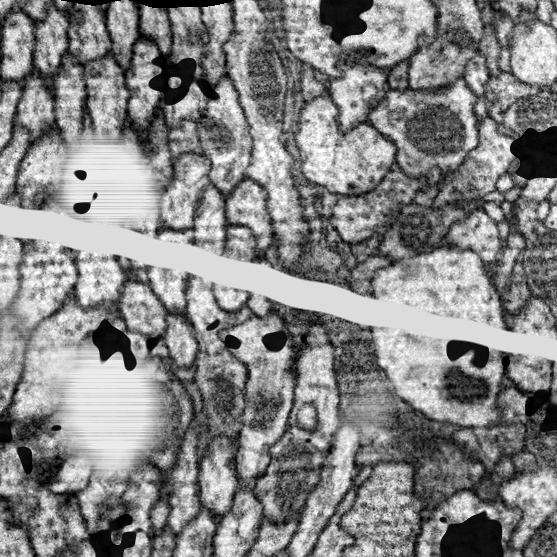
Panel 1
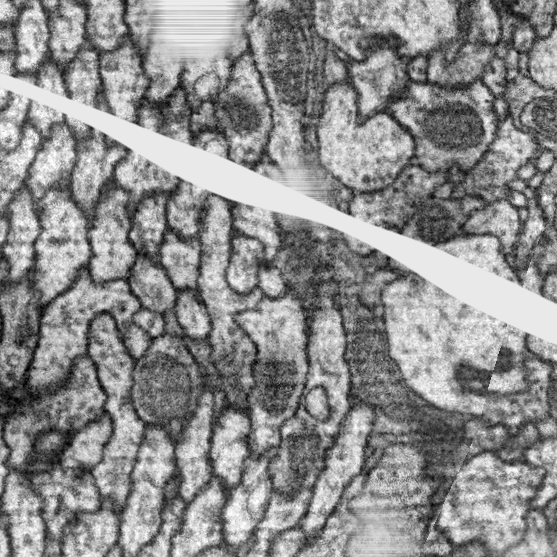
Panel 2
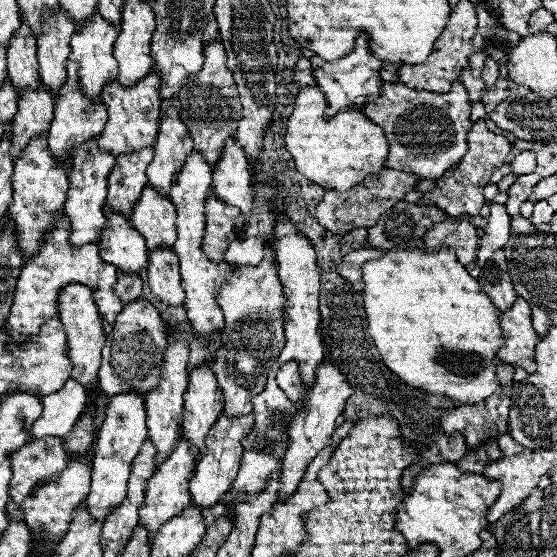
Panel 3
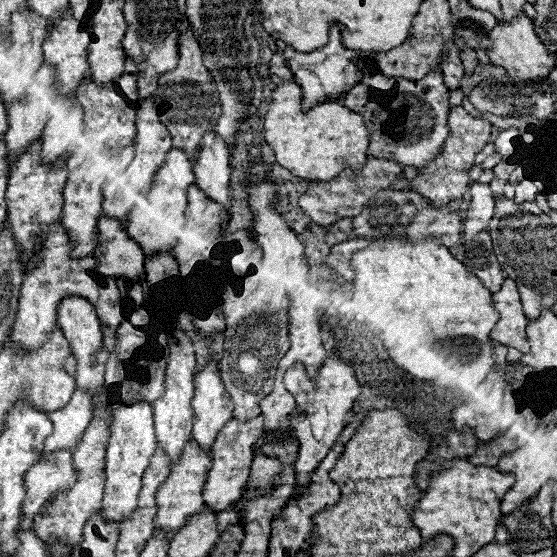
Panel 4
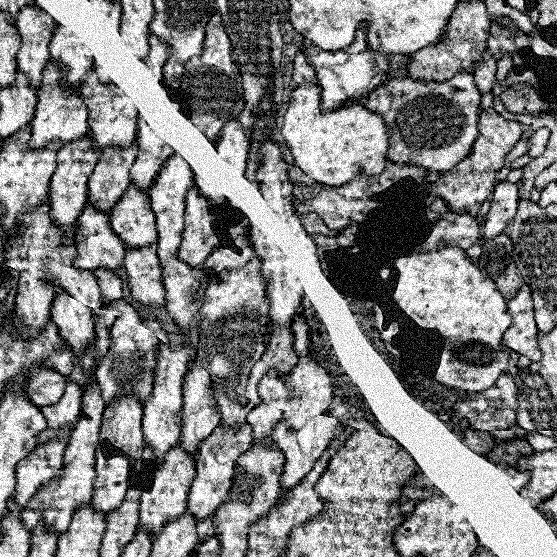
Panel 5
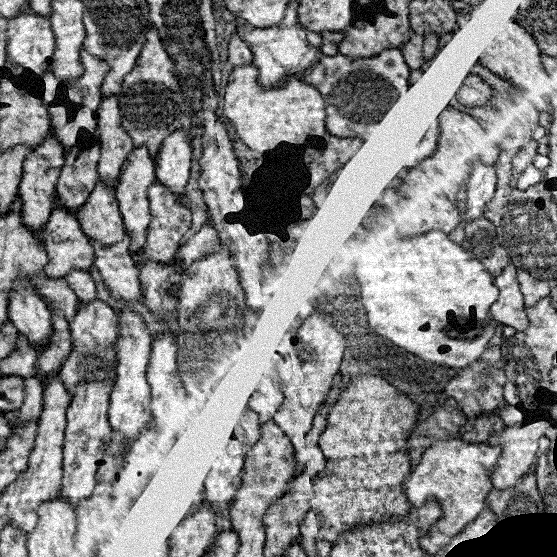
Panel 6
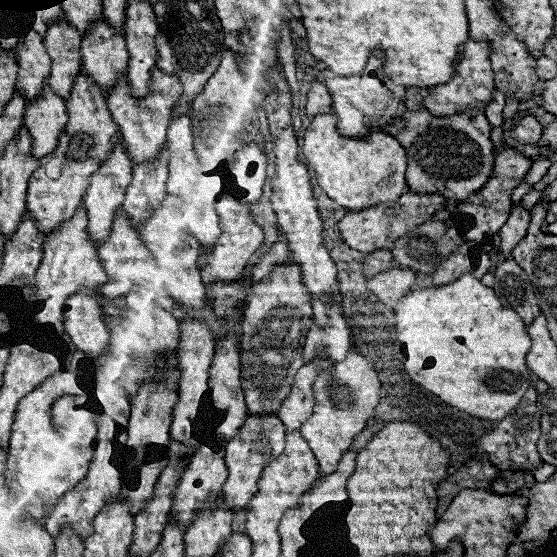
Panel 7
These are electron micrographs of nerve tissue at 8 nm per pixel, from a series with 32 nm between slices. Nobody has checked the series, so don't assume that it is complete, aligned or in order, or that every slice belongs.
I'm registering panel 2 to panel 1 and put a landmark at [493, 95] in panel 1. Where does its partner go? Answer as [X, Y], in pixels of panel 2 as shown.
[509, 94]

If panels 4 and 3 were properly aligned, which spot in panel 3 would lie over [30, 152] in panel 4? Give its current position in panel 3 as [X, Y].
[38, 135]

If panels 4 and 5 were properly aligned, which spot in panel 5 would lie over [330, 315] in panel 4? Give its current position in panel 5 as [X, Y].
[307, 324]

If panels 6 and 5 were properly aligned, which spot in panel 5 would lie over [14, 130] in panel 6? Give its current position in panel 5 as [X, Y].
[52, 122]

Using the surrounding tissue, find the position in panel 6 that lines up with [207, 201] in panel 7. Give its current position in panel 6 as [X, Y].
[139, 188]

